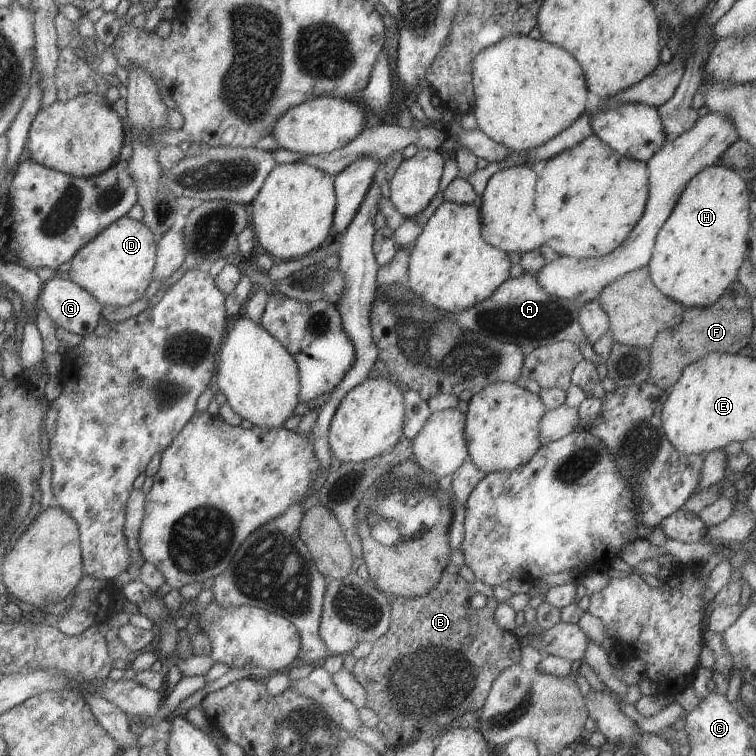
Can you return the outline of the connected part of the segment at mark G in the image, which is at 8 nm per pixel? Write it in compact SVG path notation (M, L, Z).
M58 274L42 284L37 306L47 313L56 329L81 337L98 326L102 307L91 294Z

